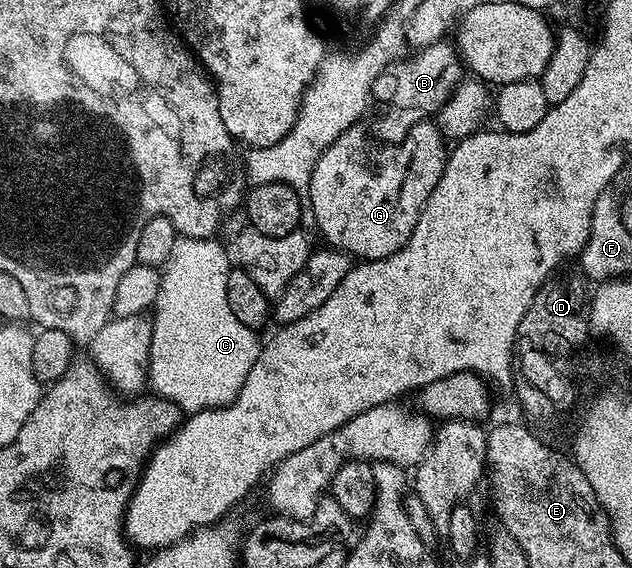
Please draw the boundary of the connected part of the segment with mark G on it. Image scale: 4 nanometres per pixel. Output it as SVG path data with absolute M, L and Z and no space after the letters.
M423 118L420 124L411 124L409 134L399 144L371 148L372 141L356 126L342 132L317 158L313 166L313 174L309 186L305 189L309 201L309 216L315 219L319 232L326 243L339 249L353 258L363 260L380 260L405 246L417 226L417 218L423 209L423 203L433 194L433 186L441 178L445 170L445 162L449 151L445 137L439 131L438 123Z

